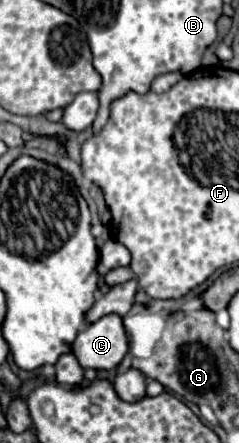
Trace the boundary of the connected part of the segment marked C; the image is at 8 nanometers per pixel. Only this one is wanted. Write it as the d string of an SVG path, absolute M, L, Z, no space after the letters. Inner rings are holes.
M119 315L89 323L73 343L73 355L83 369L115 369L127 355L127 335Z

